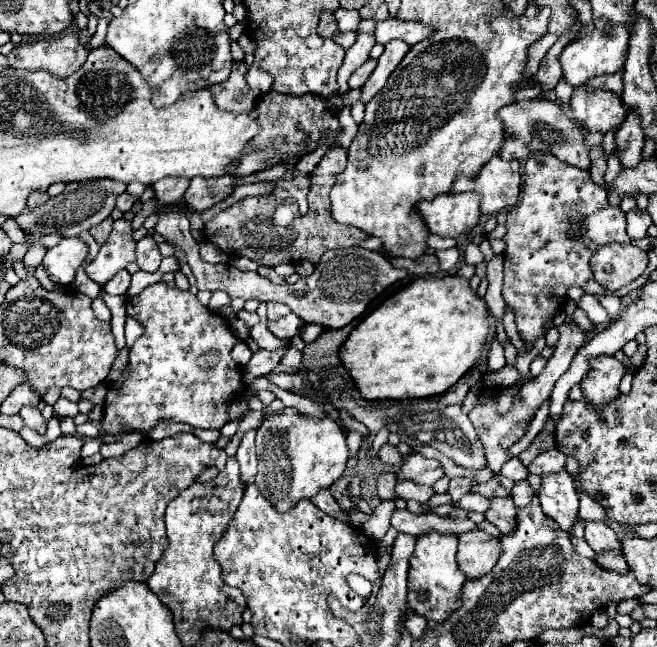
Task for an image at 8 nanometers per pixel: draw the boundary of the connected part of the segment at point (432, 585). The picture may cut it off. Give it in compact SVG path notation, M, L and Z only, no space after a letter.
M429 532L419 536L415 542L415 552L409 562L409 606L415 614L443 622L447 620L449 612L459 608L459 592L467 580L455 562L457 554L457 536L443 536L437 532Z

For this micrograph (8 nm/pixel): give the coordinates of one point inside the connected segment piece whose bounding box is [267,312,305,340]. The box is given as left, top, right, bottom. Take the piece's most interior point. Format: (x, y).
(286, 327)

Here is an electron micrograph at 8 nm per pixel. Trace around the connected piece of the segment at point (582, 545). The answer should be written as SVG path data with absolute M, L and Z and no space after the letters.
M572 536L571 542L574 545L576 552L585 558L589 558L591 560L596 560L596 554L592 550L592 548L587 544L587 541L584 538L577 538Z

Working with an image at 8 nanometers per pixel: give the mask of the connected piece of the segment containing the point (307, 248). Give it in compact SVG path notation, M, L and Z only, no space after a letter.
M331 148L317 168L311 174L311 190L309 190L309 212L301 214L295 202L279 200L273 194L269 196L253 196L233 204L229 210L217 214L211 222L205 224L205 238L223 250L229 256L245 256L263 266L277 266L283 262L297 264L301 260L309 260L313 264L331 250L331 248L347 248L359 246L367 238L361 230L345 224L337 224L329 214L329 192L335 184L335 178L347 166L347 150Z

